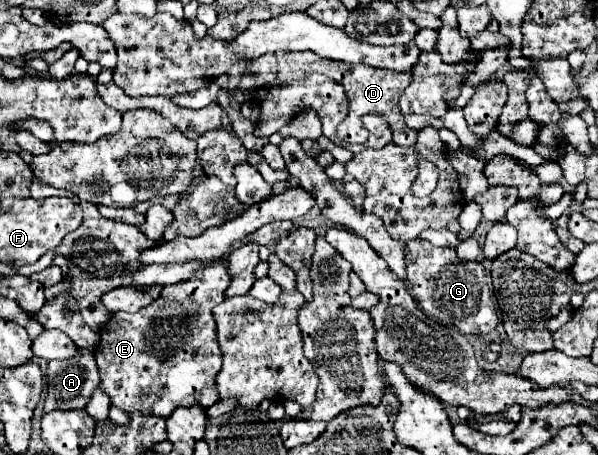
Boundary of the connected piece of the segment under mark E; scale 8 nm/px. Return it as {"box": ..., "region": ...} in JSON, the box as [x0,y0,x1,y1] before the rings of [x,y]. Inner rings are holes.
{"box":[94,264,230,418],"region":[[[214,264],[212,268],[200,268],[196,270],[192,280],[166,286],[158,300],[154,300],[150,306],[138,310],[136,314],[128,312],[116,312],[112,320],[102,326],[102,340],[94,352],[96,364],[102,376],[102,388],[106,388],[106,394],[110,396],[112,404],[118,404],[124,408],[124,412],[148,412],[156,416],[168,418],[178,406],[202,406],[208,410],[214,406],[218,398],[216,390],[216,374],[222,368],[222,352],[218,350],[216,340],[216,322],[212,316],[212,308],[218,306],[224,300],[224,292],[230,284],[230,276],[226,270],[226,264]],[[124,376],[122,384],[114,384],[114,378]]]}

